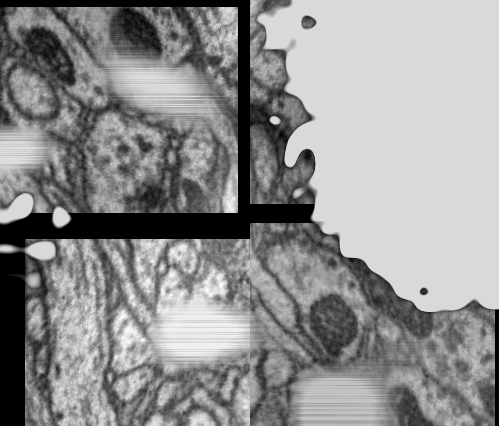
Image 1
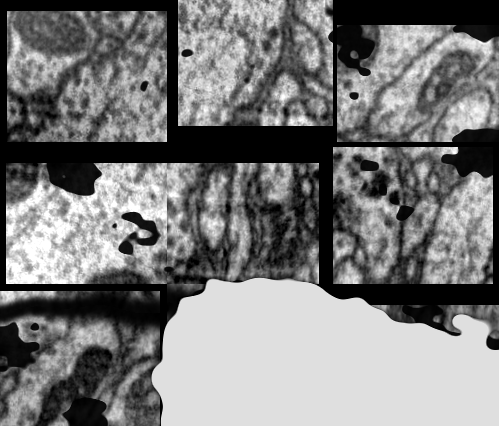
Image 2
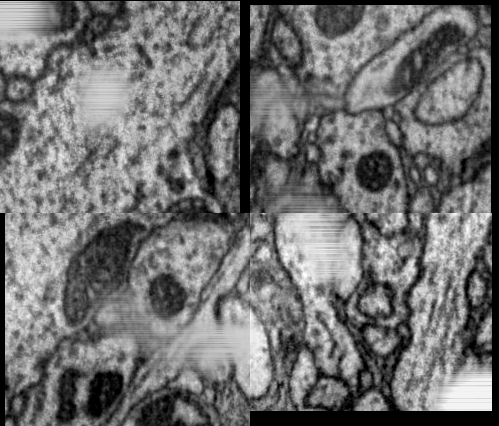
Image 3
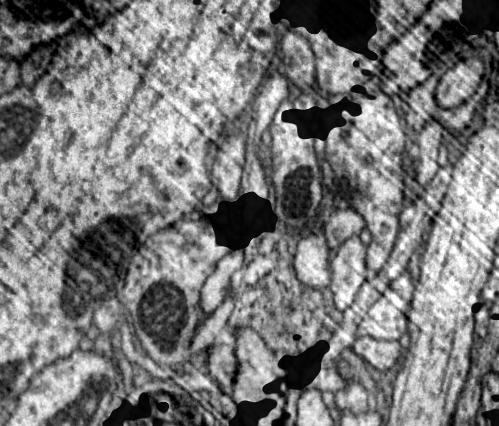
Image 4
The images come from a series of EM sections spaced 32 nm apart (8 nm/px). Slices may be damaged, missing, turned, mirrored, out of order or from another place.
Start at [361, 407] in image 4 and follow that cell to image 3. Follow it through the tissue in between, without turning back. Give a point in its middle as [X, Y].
[326, 393]

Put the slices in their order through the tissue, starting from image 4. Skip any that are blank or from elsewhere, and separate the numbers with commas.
4, 1, 2, 3

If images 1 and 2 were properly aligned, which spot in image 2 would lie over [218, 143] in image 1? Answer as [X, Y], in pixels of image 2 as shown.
[254, 173]

